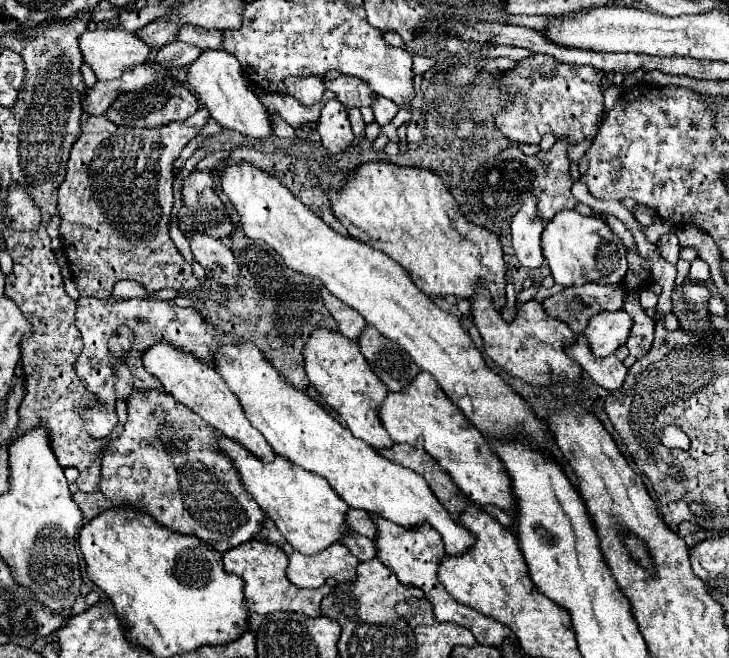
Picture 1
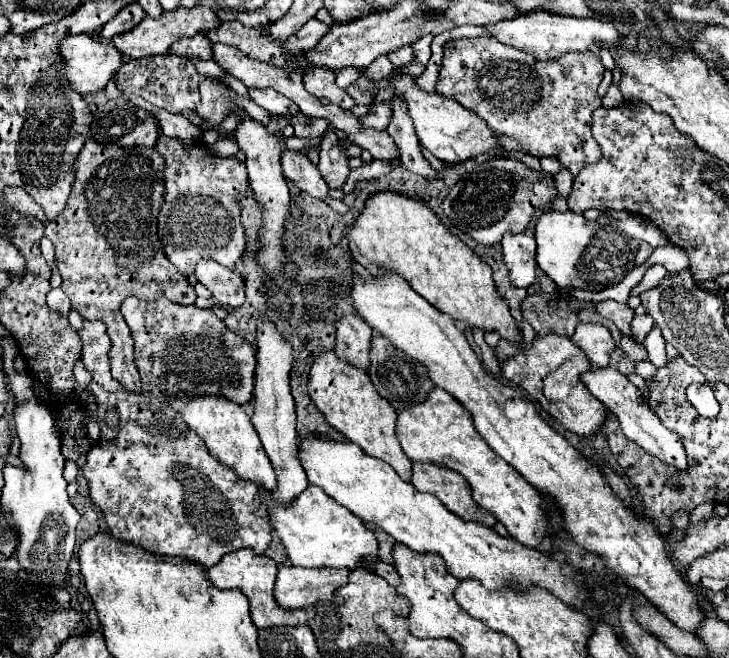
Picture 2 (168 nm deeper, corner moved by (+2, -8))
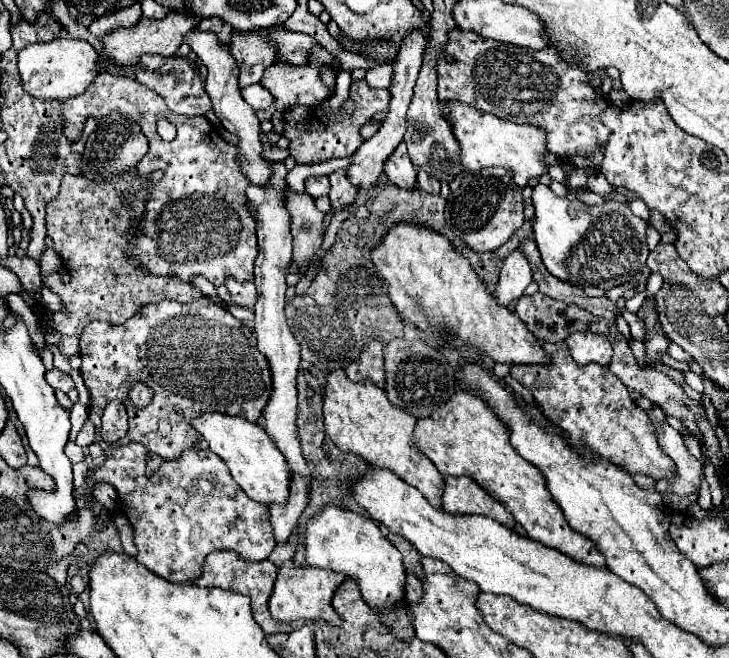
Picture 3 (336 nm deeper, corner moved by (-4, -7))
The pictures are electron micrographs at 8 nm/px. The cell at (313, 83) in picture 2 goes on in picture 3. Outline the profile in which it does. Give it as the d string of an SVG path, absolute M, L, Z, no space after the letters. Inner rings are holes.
M319 47L319 51L315 51L315 55L311 55L311 63L305 63L303 67L293 67L293 65L283 65L283 63L271 63L267 67L267 71L263 73L263 79L261 79L261 85L271 91L271 95L275 97L275 105L270 106L265 111L256 112L259 121L271 118L276 111L285 111L293 105L315 105L315 103L321 103L323 99L327 99L331 95L331 91L323 85L323 81L319 79L319 69L323 63L329 63L337 69L337 65L333 63L333 55L327 53L323 47Z

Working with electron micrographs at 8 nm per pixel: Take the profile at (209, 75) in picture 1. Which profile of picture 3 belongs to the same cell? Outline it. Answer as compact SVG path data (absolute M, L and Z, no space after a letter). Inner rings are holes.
M283 163L275 165L275 175L271 177L269 185L265 187L257 187L257 185L249 185L245 189L245 195L249 199L249 203L253 203L257 207L257 239L259 239L259 255L255 261L255 285L259 291L259 301L255 305L255 335L257 335L257 347L259 351L269 359L271 365L271 373L273 373L273 393L271 399L263 411L263 427L267 431L267 435L275 441L275 445L279 447L279 451L285 455L289 469L293 473L293 483L291 483L291 495L285 507L281 505L271 505L269 507L269 519L271 519L271 527L273 527L273 535L277 543L285 543L291 535L291 531L295 529L301 513L307 507L307 485L311 481L309 477L309 467L307 461L301 455L301 447L299 447L299 437L297 437L297 387L295 387L295 377L297 377L297 367L299 367L299 343L293 337L293 333L289 331L287 319L285 319L285 275L287 275L287 267L291 263L291 233L289 233L289 213L285 209L285 189L287 189L287 181L285 181L287 169Z

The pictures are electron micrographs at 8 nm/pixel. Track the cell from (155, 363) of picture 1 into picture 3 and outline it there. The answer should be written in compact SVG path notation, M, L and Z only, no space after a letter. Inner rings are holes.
M203 413L201 417L193 419L191 425L205 437L209 449L225 461L233 479L247 493L249 499L263 505L287 503L289 483L293 475L287 467L287 461L283 459L283 453L277 451L275 443L271 443L269 435L263 431L261 425L251 423L245 417L229 417L221 413Z

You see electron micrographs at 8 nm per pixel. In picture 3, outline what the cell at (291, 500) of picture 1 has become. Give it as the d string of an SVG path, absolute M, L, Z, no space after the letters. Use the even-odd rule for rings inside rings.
M325 507L317 517L307 523L307 563L311 567L323 567L331 571L343 571L347 577L357 581L359 593L363 595L365 603L373 607L381 623L391 629L399 641L409 641L415 637L415 629L411 623L411 613L405 605L405 565L403 557L381 533L379 525L359 513L343 511L339 507Z

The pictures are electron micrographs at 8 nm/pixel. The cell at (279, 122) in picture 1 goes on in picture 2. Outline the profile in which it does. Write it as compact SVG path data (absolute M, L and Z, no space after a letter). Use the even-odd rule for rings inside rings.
M283 148L283 174L285 178L293 180L301 190L327 202L337 212L347 210L347 206L341 200L335 200L329 196L329 186L325 184L323 176L317 172L317 166L303 152Z

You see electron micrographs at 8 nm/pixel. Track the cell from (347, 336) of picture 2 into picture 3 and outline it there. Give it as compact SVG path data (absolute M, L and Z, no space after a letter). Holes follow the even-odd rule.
M371 341L365 351L361 353L361 357L351 363L345 369L347 377L351 381L361 381L361 379L369 379L371 383L375 383L377 387L385 389L385 369L383 369L383 345L379 341Z

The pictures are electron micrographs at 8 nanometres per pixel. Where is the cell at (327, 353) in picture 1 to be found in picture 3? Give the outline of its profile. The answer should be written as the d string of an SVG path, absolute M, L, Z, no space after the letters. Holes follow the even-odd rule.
M333 371L327 379L327 393L323 401L323 415L325 415L325 431L331 441L347 453L355 453L363 457L371 467L377 469L391 469L399 479L413 485L423 493L425 499L435 509L441 509L441 495L445 477L437 471L437 467L415 447L413 429L417 419L407 411L393 407L383 389L375 387L371 381L349 381L345 371Z

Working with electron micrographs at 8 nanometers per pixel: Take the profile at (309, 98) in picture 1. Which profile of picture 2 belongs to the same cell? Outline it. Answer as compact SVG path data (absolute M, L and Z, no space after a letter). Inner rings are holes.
M249 88L249 94L261 108L265 108L271 114L285 114L285 116L297 114L297 104L293 100L281 96L279 92L275 92L273 88L265 88L265 90Z

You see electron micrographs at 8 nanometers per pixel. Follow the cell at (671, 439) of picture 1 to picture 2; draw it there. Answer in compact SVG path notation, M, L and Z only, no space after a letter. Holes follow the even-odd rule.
M609 366L607 368L591 368L581 374L581 382L589 388L589 392L599 402L603 402L607 406L609 412L613 412L619 418L621 430L629 440L637 442L645 452L657 456L665 464L671 464L679 470L687 468L687 454L681 444L681 438L661 424L661 420L655 416L655 412L651 412L649 404L641 400L641 392L627 380L627 376L623 376L621 372L617 372L615 368L609 368Z

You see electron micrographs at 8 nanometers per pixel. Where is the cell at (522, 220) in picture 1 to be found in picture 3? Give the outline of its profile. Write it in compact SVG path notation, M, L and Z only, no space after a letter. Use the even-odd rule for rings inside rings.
M513 251L507 259L505 259L505 265L499 273L499 281L497 281L497 287L495 287L495 301L499 305L505 305L509 307L513 301L517 301L523 291L527 289L527 285L531 283L531 267L523 255L523 251Z

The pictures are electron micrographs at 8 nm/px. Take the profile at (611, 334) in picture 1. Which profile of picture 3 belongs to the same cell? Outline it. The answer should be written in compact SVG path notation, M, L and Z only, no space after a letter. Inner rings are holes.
M573 333L567 337L565 345L569 347L569 353L579 365L587 363L609 365L613 355L613 347L607 341L607 337L597 333Z

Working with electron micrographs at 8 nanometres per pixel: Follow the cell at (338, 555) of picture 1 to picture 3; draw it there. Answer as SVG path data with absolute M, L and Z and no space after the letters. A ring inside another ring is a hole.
M281 567L275 579L275 587L269 599L269 613L275 621L325 621L325 623L339 623L339 615L331 607L331 597L339 583L343 583L345 575L335 573L331 569L315 569L315 567Z

